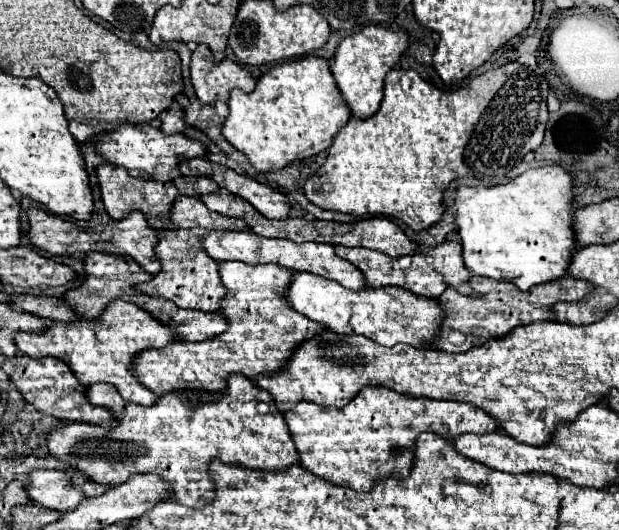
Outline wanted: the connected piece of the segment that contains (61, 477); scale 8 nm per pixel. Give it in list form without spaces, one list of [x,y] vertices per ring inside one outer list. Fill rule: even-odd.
[[[35,470],[29,476],[31,484],[27,486],[27,494],[31,496],[31,502],[43,508],[67,512],[77,508],[87,498],[81,488],[73,486],[71,476],[67,472]]]

